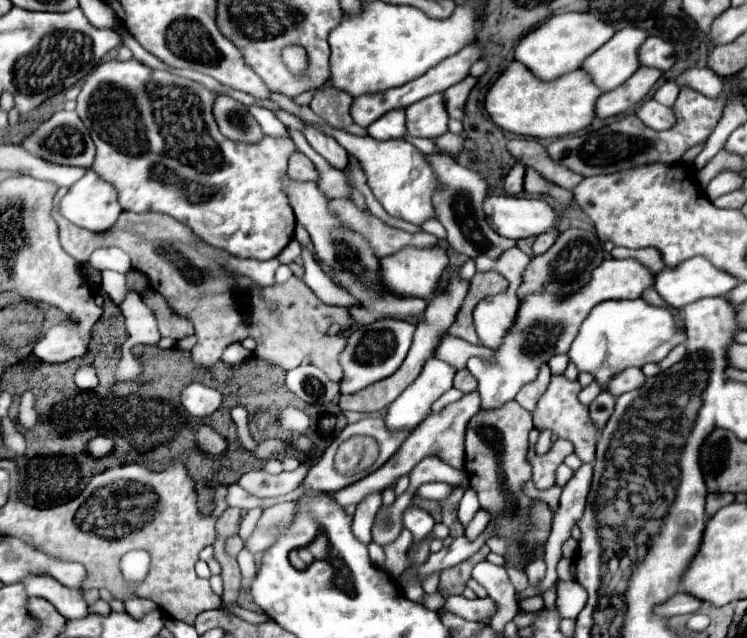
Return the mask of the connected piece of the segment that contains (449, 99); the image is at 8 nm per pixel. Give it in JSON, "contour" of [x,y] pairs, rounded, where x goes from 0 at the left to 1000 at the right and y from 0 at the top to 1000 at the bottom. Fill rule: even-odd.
{"contour":[[[624,121],[624,124],[618,124],[616,130],[610,130],[610,133],[605,133],[602,139],[594,143],[602,187],[621,187],[624,155],[627,155],[627,149],[629,149],[629,143],[632,143],[632,136],[635,136],[637,130],[640,130],[637,121]]]}

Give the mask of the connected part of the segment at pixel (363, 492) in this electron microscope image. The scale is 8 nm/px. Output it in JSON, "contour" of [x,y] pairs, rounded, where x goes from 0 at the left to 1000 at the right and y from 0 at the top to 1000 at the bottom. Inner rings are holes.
{"contour":[[[635,613],[635,616],[621,619],[613,632],[600,635],[593,641],[593,646],[586,649],[577,647],[549,679],[541,691],[541,697],[511,732],[506,732],[501,741],[490,745],[487,751],[466,760],[461,766],[452,766],[450,773],[439,773],[439,776],[461,798],[466,792],[479,792],[490,776],[511,770],[511,766],[522,763],[533,748],[546,745],[552,738],[552,732],[557,726],[562,726],[568,716],[573,716],[573,713],[589,716],[594,726],[605,729],[608,735],[621,735],[621,672],[624,672],[627,660],[640,647],[640,641],[643,641],[643,622]]]}

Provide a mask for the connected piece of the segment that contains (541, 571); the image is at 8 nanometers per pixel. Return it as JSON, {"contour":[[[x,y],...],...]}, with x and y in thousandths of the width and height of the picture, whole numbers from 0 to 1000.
{"contour":[[[728,876],[712,879],[712,882],[704,889],[704,901],[707,901],[710,917],[718,920],[718,917],[728,908],[728,901],[731,901],[731,882],[728,882]]]}

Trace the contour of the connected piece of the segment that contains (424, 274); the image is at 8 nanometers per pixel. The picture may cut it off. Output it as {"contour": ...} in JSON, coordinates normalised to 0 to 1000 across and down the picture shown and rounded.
{"contour":[[[578,384],[576,390],[535,390],[527,400],[519,400],[511,406],[511,440],[519,456],[538,462],[538,466],[568,466],[573,469],[584,456],[584,440],[589,437],[589,428],[600,418],[600,400],[597,390],[589,384]]]}

